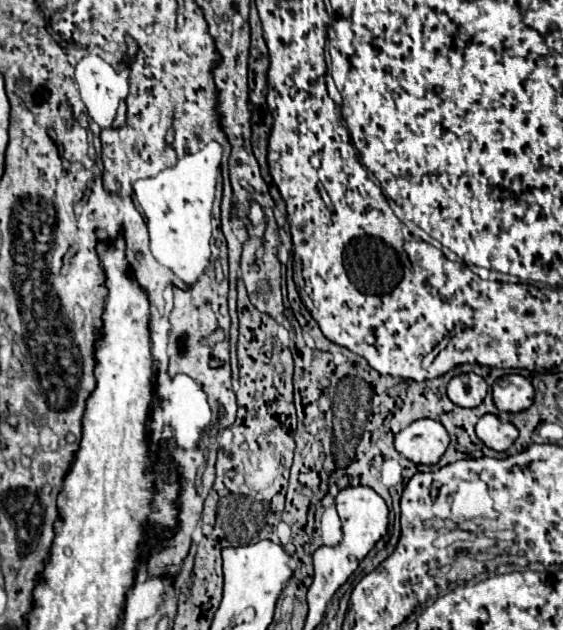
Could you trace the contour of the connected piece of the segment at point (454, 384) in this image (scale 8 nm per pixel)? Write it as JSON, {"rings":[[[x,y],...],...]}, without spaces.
{"rings":[[[469,373],[469,375],[457,375],[449,381],[447,387],[449,399],[465,409],[479,407],[487,395],[487,383],[483,377]]]}

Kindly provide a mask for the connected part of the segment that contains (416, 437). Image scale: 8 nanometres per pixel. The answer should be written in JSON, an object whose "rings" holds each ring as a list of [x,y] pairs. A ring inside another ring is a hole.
{"rings":[[[419,419],[395,435],[395,449],[415,465],[437,465],[447,447],[447,431],[433,419]]]}

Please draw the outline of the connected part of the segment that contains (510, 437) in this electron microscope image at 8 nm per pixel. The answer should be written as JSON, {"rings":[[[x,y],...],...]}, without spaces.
{"rings":[[[485,415],[475,427],[477,437],[493,451],[507,451],[517,439],[517,429],[513,423],[503,423],[495,415]]]}

